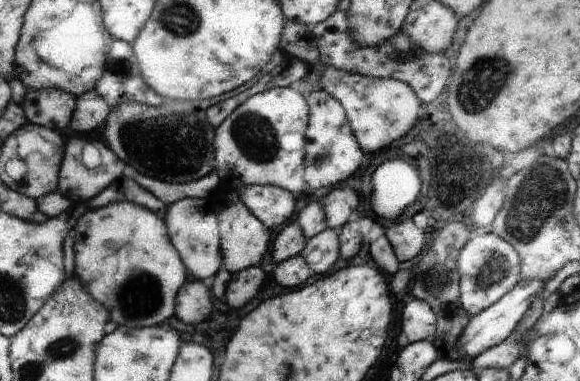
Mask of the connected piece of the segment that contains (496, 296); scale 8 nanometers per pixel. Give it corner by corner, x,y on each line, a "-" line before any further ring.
470,235
466,245
460,249
456,259
458,271
458,299
462,309
466,309
468,317
478,315
480,311
488,309
496,301
500,301
514,285
520,281
520,255
516,249
500,239
498,235

